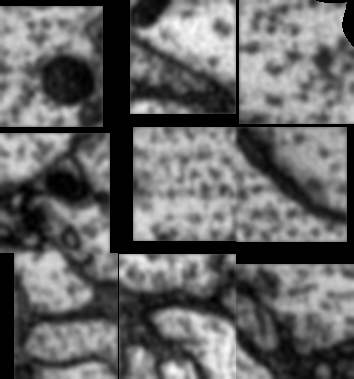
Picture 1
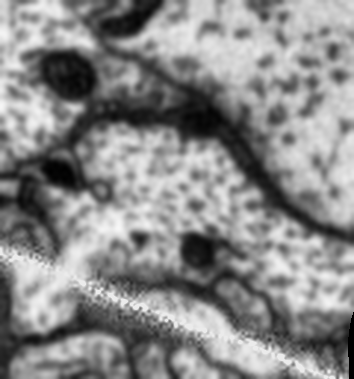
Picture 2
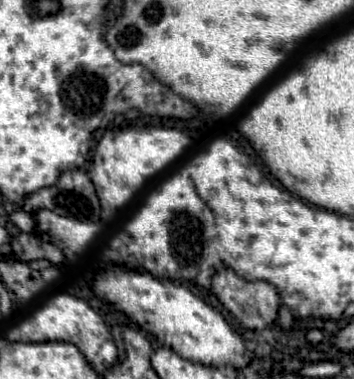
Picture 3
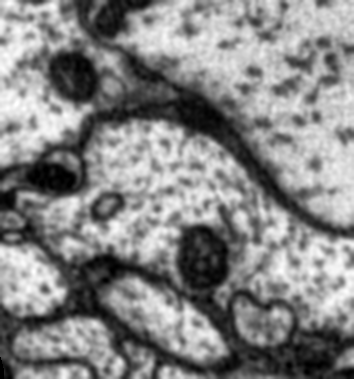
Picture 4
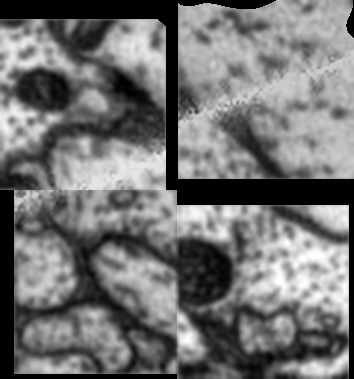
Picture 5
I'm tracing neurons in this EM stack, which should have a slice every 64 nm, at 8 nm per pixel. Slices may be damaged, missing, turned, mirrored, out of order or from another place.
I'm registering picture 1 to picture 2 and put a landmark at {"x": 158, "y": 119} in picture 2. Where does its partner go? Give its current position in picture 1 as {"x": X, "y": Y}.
{"x": 179, "y": 99}

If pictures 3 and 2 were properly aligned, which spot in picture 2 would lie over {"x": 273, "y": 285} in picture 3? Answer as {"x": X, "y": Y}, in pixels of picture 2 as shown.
{"x": 272, "y": 300}

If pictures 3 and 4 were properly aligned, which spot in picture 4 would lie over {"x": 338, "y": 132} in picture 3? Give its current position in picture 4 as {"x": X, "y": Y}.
{"x": 350, "y": 151}

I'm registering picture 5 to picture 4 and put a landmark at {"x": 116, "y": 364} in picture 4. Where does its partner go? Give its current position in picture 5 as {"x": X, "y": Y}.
{"x": 125, "y": 354}

